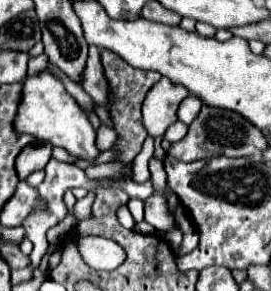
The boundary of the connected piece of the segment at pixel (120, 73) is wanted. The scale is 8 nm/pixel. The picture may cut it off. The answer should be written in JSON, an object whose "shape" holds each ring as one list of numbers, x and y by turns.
{"shape":[[101,50,101,60,103,60,105,76,115,94,115,100,109,112,115,122,115,132,117,132,117,142,113,144,113,152,117,154,115,162,129,166,135,160,135,156,141,152,143,142,147,138,147,132,143,130,143,122,141,122,141,102,147,90,161,78,161,74,155,70,135,70,131,64,123,62,123,58,119,58,117,54,111,54,111,50]]}

